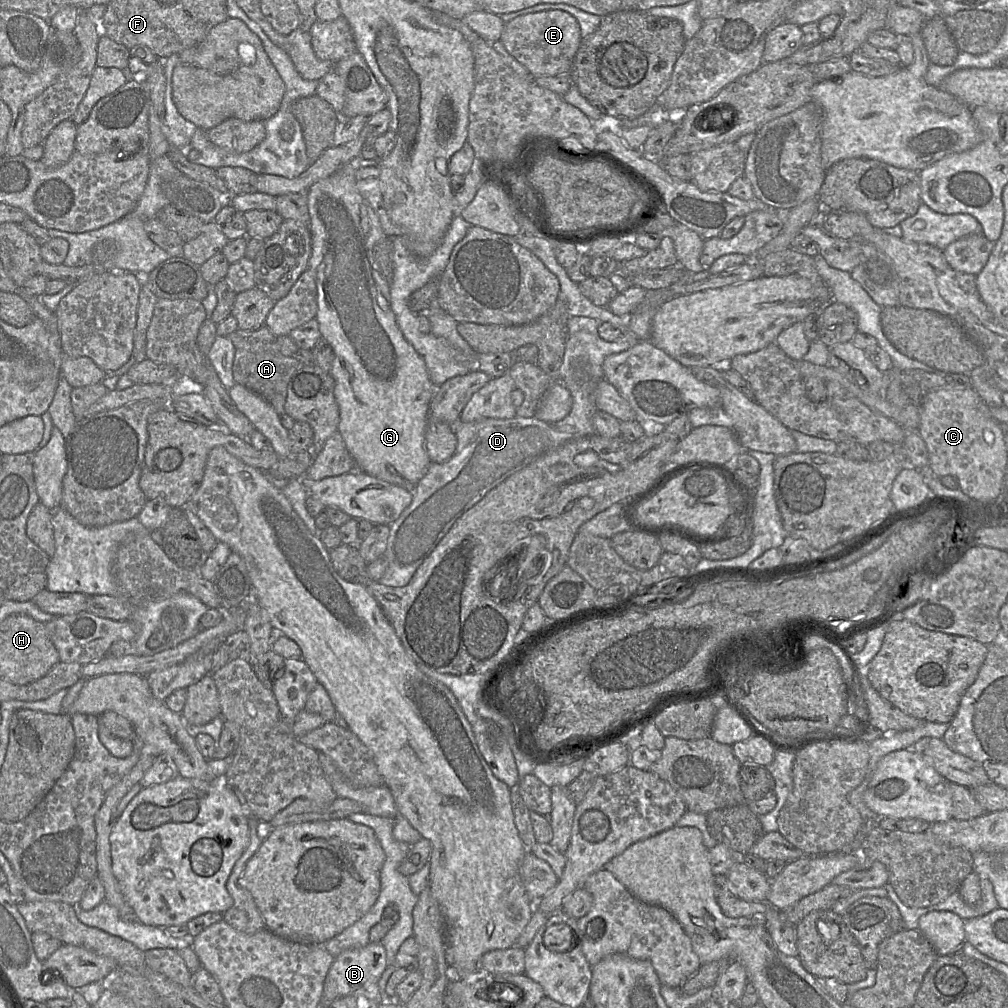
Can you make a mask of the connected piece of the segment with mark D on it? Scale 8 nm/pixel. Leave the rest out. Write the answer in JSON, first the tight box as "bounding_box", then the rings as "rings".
{"bounding_box":[378,317,640,587],"rings":[[[570,317],[567,321],[568,339],[563,362],[560,368],[560,383],[570,392],[572,407],[570,413],[561,421],[547,423],[536,417],[511,419],[487,418],[476,422],[463,423],[459,420],[453,425],[457,438],[457,448],[453,456],[445,463],[431,463],[425,476],[417,484],[410,505],[392,522],[387,538],[384,556],[388,561],[385,574],[378,581],[390,587],[403,587],[409,583],[418,567],[431,554],[442,538],[448,533],[455,521],[467,510],[478,503],[490,490],[497,487],[508,477],[530,465],[552,449],[573,439],[595,434],[593,416],[597,411],[594,402],[596,384],[604,378],[603,362],[614,354],[627,351],[640,342],[638,337],[628,328],[627,319],[621,320],[619,327],[622,336],[615,342],[607,342],[598,334],[600,322],[589,317]]]}

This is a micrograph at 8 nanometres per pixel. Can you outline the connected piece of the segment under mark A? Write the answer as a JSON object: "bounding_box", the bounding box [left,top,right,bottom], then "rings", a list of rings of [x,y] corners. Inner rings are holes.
{"bounding_box":[227,325,303,415],"rings":[[[265,325],[254,331],[237,330],[227,336],[235,347],[233,377],[252,392],[269,402],[279,415],[285,414],[287,386],[294,373],[303,365],[299,360],[284,356],[278,346],[277,336]]]}

